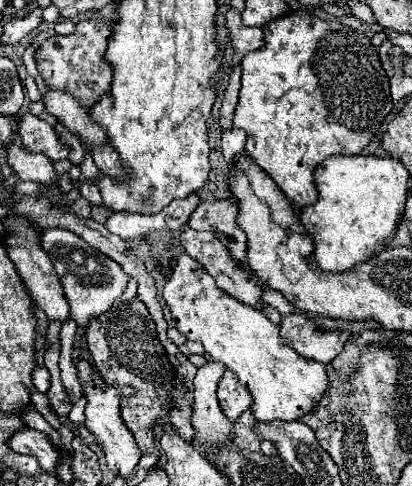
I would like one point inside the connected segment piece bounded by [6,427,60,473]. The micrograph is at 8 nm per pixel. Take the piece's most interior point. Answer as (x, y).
(26, 441)

